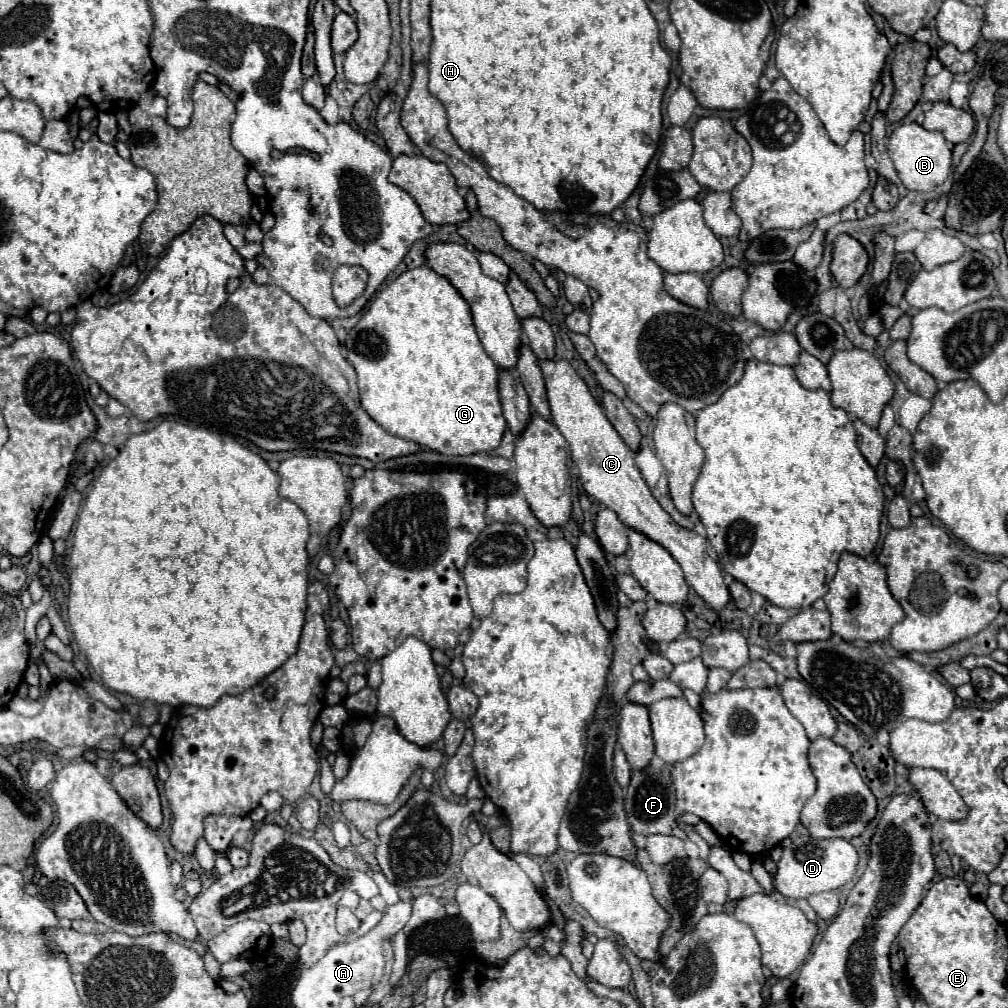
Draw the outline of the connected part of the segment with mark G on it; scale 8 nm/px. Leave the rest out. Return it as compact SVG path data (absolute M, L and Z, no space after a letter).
M420 266L420 268L412 268L402 272L396 280L392 280L390 284L386 284L366 306L360 322L348 332L346 342L344 342L344 356L346 360L354 366L356 374L358 374L358 390L360 390L360 406L366 410L366 414L378 422L386 432L412 440L428 450L446 454L446 456L458 456L458 454L476 454L476 452L490 452L500 444L500 438L504 434L506 428L506 420L502 416L502 408L500 408L500 398L498 398L498 366L494 364L494 360L484 352L476 330L474 330L474 322L472 322L472 314L468 304L462 300L462 296L458 294L458 290L442 276L438 276L434 270L430 270L428 266Z

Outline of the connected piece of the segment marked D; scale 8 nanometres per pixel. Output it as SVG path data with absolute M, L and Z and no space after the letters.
M798 836L796 840L792 840L790 846L784 848L782 858L778 860L776 870L772 874L772 884L774 890L786 898L808 898L812 894L836 890L842 884L846 884L854 876L856 864L858 852L848 840L820 840L812 836Z

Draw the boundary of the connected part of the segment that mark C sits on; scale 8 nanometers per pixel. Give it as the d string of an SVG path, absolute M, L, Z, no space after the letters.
M538 360L538 366L546 380L548 404L552 412L552 420L570 444L572 460L580 470L580 484L588 496L602 502L606 508L614 510L622 524L644 534L646 538L658 542L662 548L670 552L670 556L684 570L686 582L706 600L706 604L714 610L726 606L730 594L722 580L720 564L708 554L706 538L698 536L694 530L686 530L678 526L656 502L650 488L646 486L636 462L634 452L622 442L614 426L608 422L604 410L590 394L584 380L576 374L568 360Z

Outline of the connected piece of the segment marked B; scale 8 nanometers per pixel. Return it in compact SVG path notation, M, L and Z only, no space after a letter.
M898 124L894 132L888 136L888 156L894 162L894 168L902 180L902 184L908 190L918 190L918 192L930 192L936 186L940 186L950 170L952 170L952 152L948 142L940 132L930 132L924 130L920 124Z

